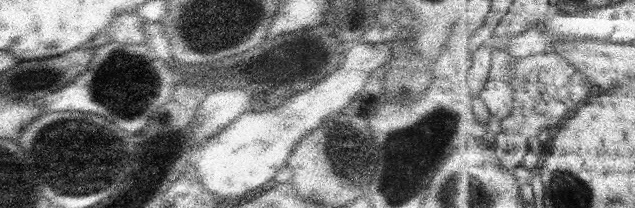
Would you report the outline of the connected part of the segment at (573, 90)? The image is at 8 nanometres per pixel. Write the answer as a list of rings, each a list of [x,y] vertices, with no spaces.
[[[559,52],[543,53],[543,55],[533,55],[529,59],[521,59],[519,65],[515,67],[513,86],[517,107],[509,119],[505,118],[503,123],[500,123],[507,135],[501,135],[498,137],[499,143],[495,143],[497,147],[501,147],[496,149],[501,157],[501,166],[509,172],[515,172],[523,165],[529,153],[521,149],[529,149],[527,143],[531,137],[545,138],[549,128],[565,123],[569,115],[577,115],[577,111],[581,111],[581,107],[585,107],[585,103],[593,99],[593,89],[595,89],[593,81],[590,81],[587,75]]]

